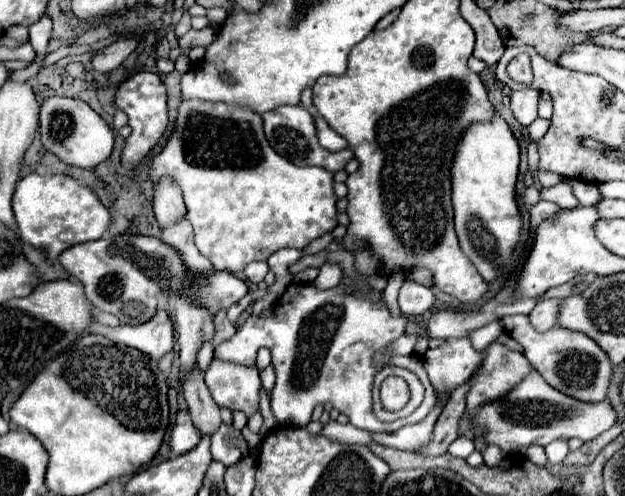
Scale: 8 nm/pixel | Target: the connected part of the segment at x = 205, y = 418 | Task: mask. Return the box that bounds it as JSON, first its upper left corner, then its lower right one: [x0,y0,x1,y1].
[182,368,222,436]

